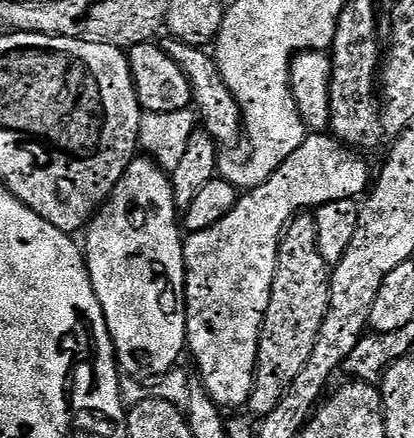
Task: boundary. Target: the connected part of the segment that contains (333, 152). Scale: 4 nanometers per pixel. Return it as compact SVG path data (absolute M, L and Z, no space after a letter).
M309 133L304 143L261 186L241 193L233 210L222 220L218 220L214 228L187 235L184 243L184 297L188 300L186 350L189 355L192 353L192 358L196 361L195 373L217 406L247 407L254 384L260 329L264 323L264 313L270 304L276 257L284 227L297 214L309 208L330 204L334 200L359 199L370 186L368 166L359 156L361 157L353 147L345 146L332 137L331 133Z

